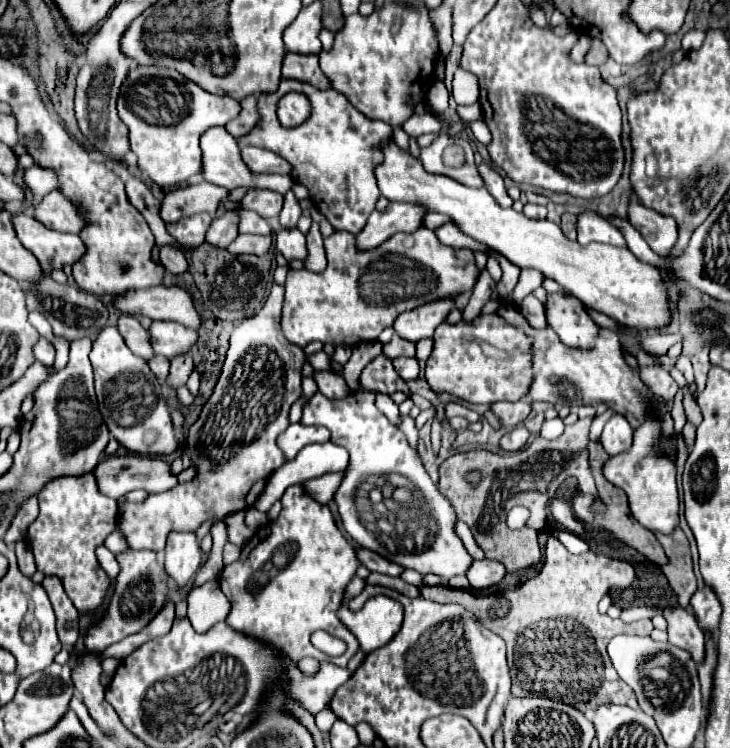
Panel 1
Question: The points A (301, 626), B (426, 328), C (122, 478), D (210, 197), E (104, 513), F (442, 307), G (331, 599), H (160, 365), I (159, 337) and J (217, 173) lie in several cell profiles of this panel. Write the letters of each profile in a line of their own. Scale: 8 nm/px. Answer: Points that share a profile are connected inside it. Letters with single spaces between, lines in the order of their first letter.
A G
B F
C
D
E
H
I
J

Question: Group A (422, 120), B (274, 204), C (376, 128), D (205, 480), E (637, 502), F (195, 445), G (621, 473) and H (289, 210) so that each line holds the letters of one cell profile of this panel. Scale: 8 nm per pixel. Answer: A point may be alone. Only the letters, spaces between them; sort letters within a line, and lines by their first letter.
A
B
C
D F
E G
H

